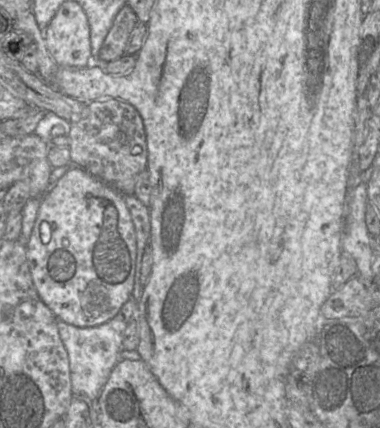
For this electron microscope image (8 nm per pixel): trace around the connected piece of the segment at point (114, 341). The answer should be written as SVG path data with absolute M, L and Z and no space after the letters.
M130 297L116 316L106 323L97 326L78 327L57 320L59 335L69 357L73 396L87 401L97 399L111 370L120 360L123 333L128 321L130 319L135 319L135 309L137 309L137 301Z

